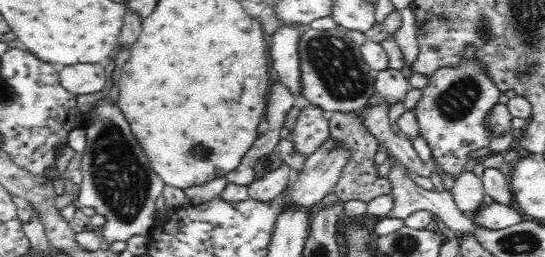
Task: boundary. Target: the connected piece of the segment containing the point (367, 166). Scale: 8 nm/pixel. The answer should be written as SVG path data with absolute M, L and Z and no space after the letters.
M373 92L373 95L367 99L367 103L359 110L351 110L347 111L347 113L342 113L342 111L337 110L327 114L328 121L331 124L330 136L337 141L347 144L352 152L352 161L345 167L343 174L341 174L341 179L339 179L331 191L333 195L337 195L344 202L351 199L358 199L367 203L374 197L379 197L381 194L392 191L390 183L386 180L386 176L379 176L378 169L375 165L375 156L379 149L378 141L375 135L364 125L364 119L360 115L364 110L376 106L383 106L383 108L389 109L391 104L379 92Z

